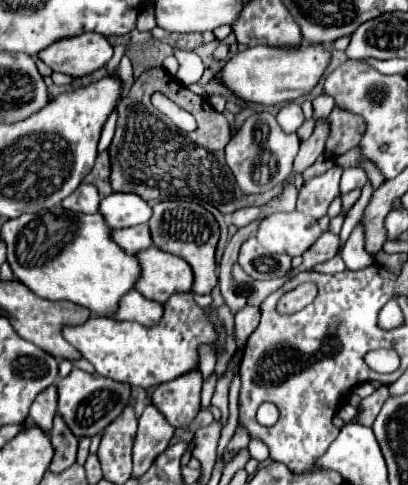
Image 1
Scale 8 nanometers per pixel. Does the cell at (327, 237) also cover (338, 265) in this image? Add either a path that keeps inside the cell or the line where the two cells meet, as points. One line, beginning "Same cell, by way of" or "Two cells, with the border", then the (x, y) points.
Two cells, with the border (312, 271), (312, 268), (314, 268), (314, 266), (327, 262), (328, 260), (334, 259), (337, 255), (339, 255)

